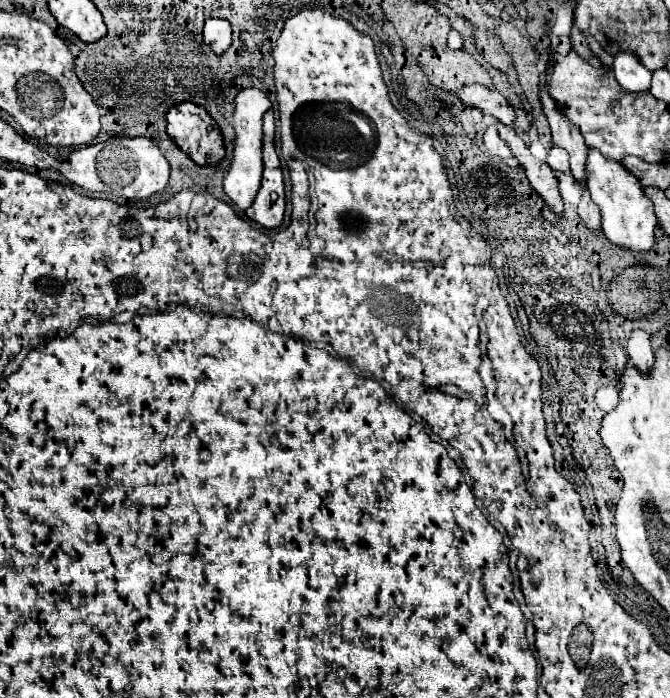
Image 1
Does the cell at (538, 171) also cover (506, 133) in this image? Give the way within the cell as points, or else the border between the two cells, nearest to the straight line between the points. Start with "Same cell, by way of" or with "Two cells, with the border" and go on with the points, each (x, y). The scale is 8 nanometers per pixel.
Same cell, by way of (524, 153)

